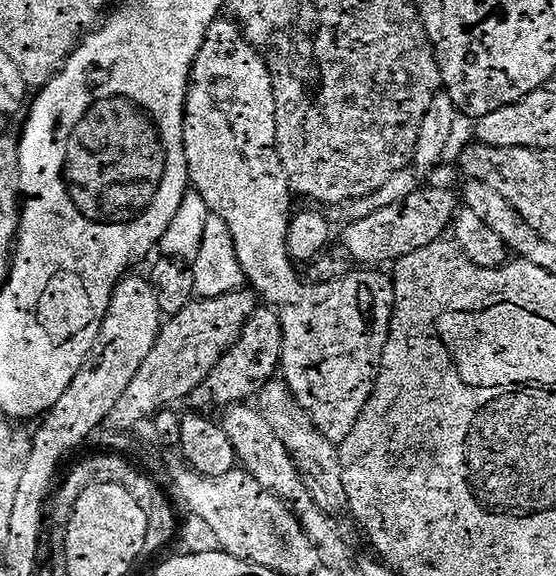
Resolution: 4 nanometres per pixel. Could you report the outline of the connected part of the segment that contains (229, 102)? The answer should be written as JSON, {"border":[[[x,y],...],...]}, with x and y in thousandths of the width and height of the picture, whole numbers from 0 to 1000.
{"border":[[[394,31],[387,35],[374,52],[371,71],[363,75],[363,83],[356,90],[356,99],[349,102],[349,113],[342,122],[340,144],[335,155],[335,191],[327,205],[327,252],[335,262],[338,313],[345,321],[347,332],[356,333],[363,340],[376,366],[383,373],[394,375],[410,392],[428,453],[435,455],[442,451],[442,438],[493,438],[493,444],[480,448],[478,465],[455,465],[444,455],[437,457],[433,460],[435,477],[441,491],[469,519],[473,514],[478,519],[473,523],[484,533],[498,540],[500,552],[507,561],[505,658],[513,661],[536,705],[554,717],[558,734],[577,750],[583,762],[592,767],[613,767],[622,764],[626,753],[635,747],[647,719],[658,708],[658,700],[665,694],[667,681],[673,679],[673,663],[676,648],[683,637],[687,609],[694,599],[694,589],[701,583],[701,550],[709,547],[709,497],[703,481],[700,477],[685,479],[680,474],[685,470],[680,469],[637,469],[644,472],[631,470],[613,490],[599,493],[583,493],[577,490],[549,490],[550,493],[543,493],[534,469],[529,467],[534,465],[531,453],[523,451],[522,439],[514,434],[514,401],[525,380],[525,366],[522,368],[525,335],[514,321],[504,274],[498,273],[498,260],[493,252],[496,247],[496,212],[493,210],[493,175],[487,168],[486,120],[480,116],[480,106],[473,99],[464,99],[469,97],[466,85],[450,76],[442,69],[442,64],[435,61],[435,52],[428,47],[426,40],[415,38],[412,33],[406,33],[406,36],[405,33]]]}

